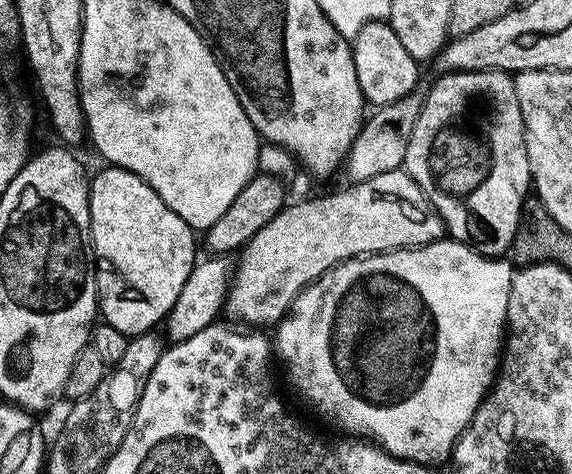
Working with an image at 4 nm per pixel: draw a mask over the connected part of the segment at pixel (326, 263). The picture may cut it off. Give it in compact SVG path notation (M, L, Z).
M403 169L378 173L378 177L344 185L341 191L320 195L317 199L304 199L301 203L289 202L273 219L266 221L266 225L262 225L262 229L258 229L258 233L254 233L254 237L250 237L250 241L239 252L240 264L235 264L232 282L228 284L223 314L229 315L227 318L237 324L251 325L256 329L263 328L263 323L275 325L287 315L303 287L308 287L339 263L356 259L360 255L377 255L403 247L421 247L427 243L436 243L445 235L442 217L426 193L422 193L420 186Z

